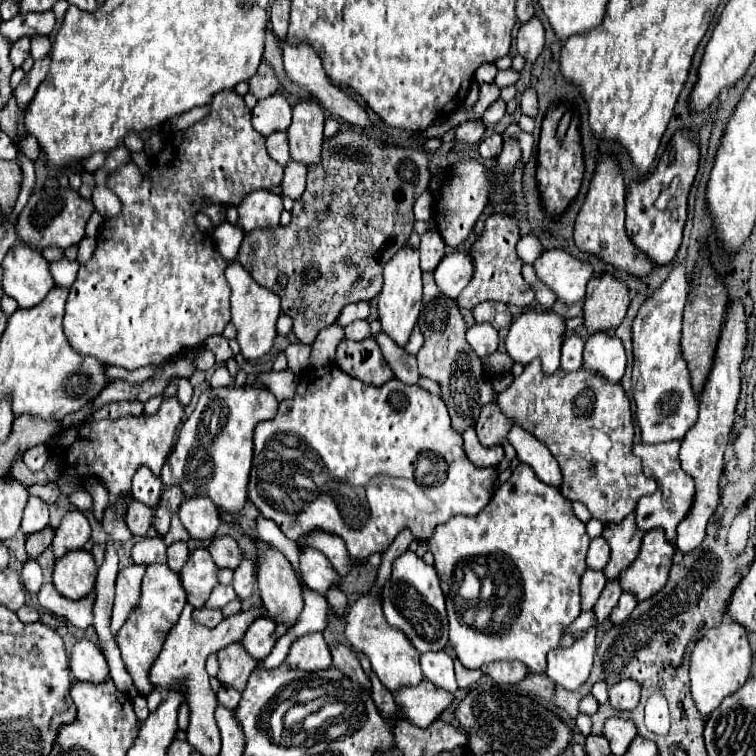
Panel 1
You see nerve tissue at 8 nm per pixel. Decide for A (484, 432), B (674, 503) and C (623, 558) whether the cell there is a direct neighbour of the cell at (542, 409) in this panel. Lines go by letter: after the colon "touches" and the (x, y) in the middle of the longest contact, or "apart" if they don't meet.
A: touches (503, 412)
B: touches (645, 477)
C: touches (619, 521)

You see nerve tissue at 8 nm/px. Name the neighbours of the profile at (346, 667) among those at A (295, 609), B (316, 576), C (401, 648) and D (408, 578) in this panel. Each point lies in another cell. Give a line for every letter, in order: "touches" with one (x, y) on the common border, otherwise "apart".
A: apart
B: apart
C: touches (353, 650)
D: apart

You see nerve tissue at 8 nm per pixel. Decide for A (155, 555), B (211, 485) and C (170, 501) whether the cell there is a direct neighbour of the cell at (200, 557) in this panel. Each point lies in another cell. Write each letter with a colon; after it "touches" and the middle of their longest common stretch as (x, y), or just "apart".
A: apart
B: apart
C: apart

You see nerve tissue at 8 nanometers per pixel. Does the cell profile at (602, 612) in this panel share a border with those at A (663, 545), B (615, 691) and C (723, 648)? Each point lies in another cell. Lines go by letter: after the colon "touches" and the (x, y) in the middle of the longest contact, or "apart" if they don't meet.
A: touches (620, 585)
B: apart
C: apart

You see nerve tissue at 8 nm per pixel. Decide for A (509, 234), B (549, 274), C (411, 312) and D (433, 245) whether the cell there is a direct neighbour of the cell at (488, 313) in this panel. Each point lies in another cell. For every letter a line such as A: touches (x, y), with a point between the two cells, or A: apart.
A: touches (492, 300)
B: apart
C: apart
D: apart

